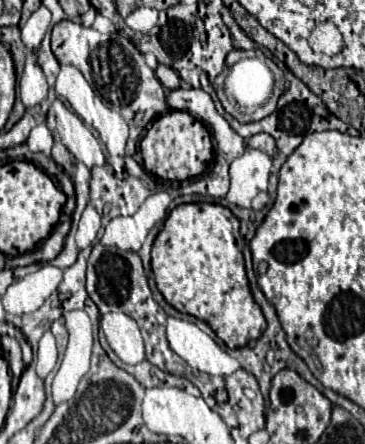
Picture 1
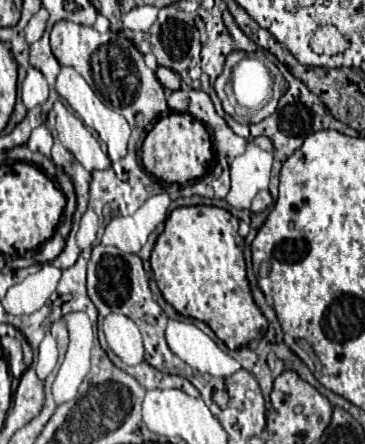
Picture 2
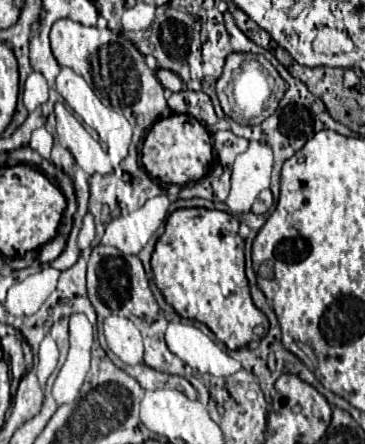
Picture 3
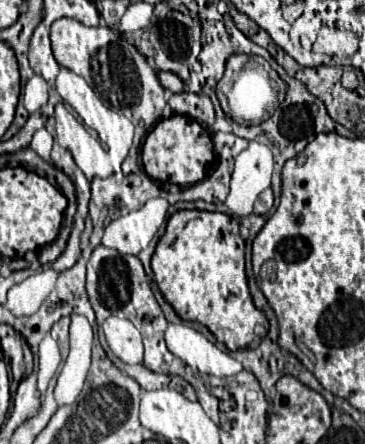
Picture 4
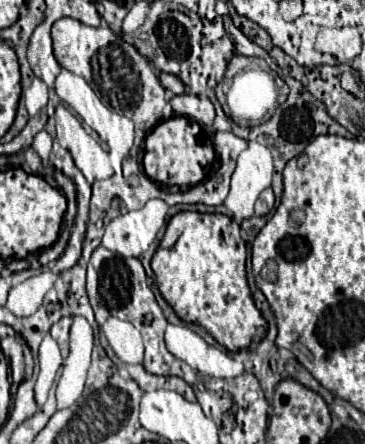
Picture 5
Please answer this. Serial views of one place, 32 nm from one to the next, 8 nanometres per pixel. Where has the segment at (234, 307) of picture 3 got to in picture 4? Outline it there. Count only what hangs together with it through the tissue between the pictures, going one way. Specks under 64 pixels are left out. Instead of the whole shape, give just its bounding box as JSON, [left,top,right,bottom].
[152,210,268,350]

